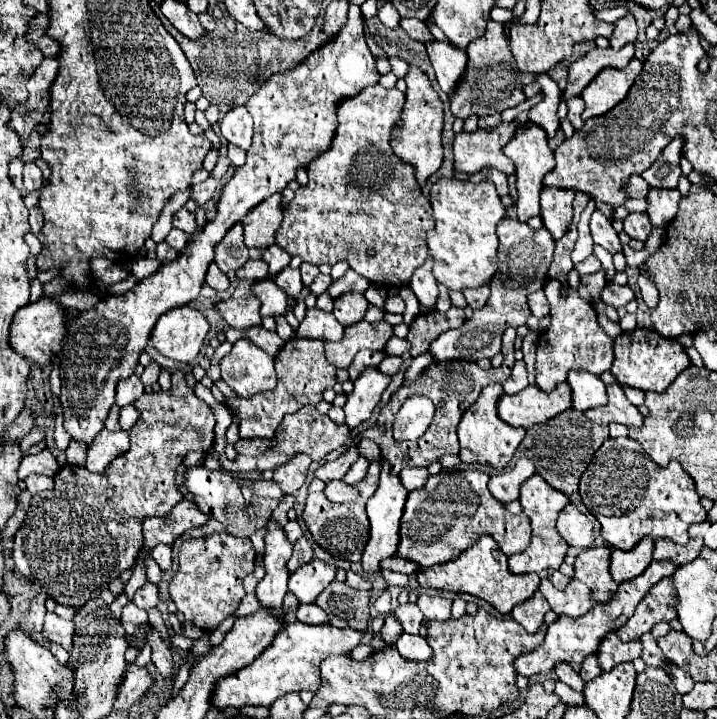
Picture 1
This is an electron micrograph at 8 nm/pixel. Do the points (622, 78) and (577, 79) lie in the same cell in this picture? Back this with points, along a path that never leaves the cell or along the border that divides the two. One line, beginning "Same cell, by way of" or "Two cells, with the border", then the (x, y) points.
Two cells, with the border (581, 96), (582, 90), (587, 87), (599, 71), (607, 67), (624, 69), (631, 62), (631, 59), (634, 58)

